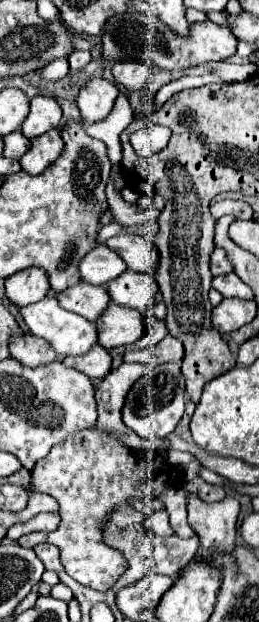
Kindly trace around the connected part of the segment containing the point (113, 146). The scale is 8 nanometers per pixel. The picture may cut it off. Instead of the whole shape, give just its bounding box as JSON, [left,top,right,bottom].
[88,93,134,165]

